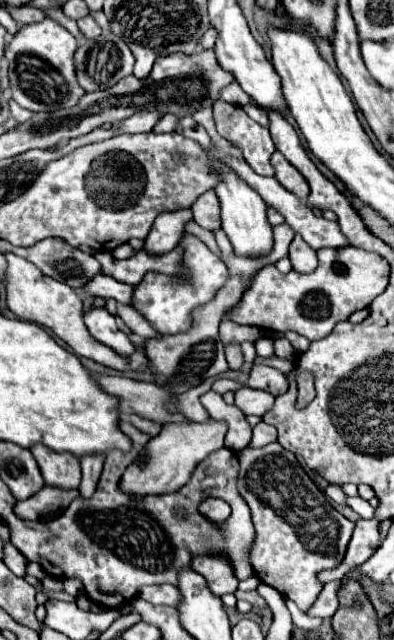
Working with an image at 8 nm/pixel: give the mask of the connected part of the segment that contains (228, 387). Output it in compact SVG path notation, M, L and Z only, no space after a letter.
M218 379L214 381L212 389L218 391L218 393L226 393L226 391L238 391L242 387L240 381L232 381L232 379Z

